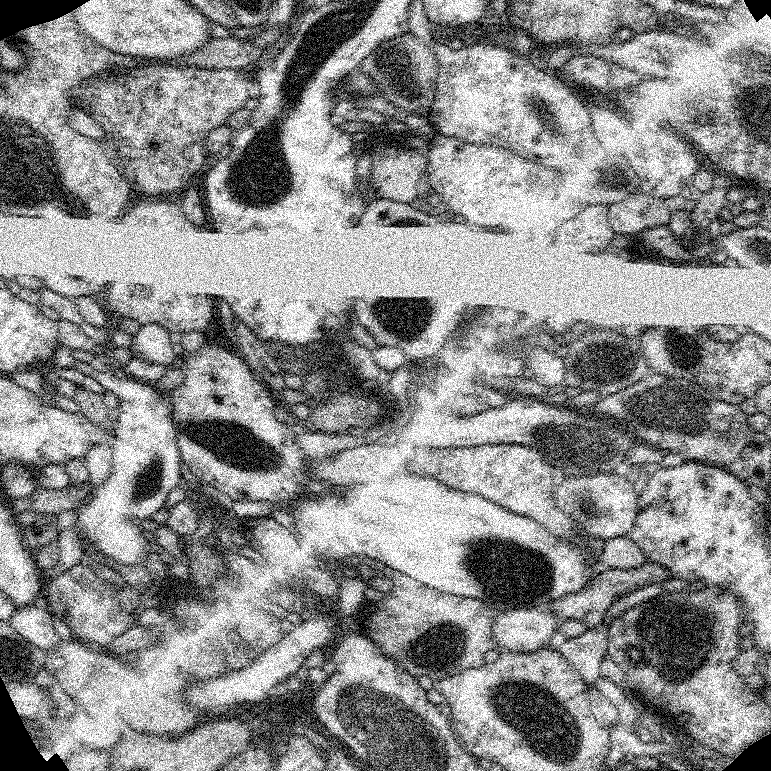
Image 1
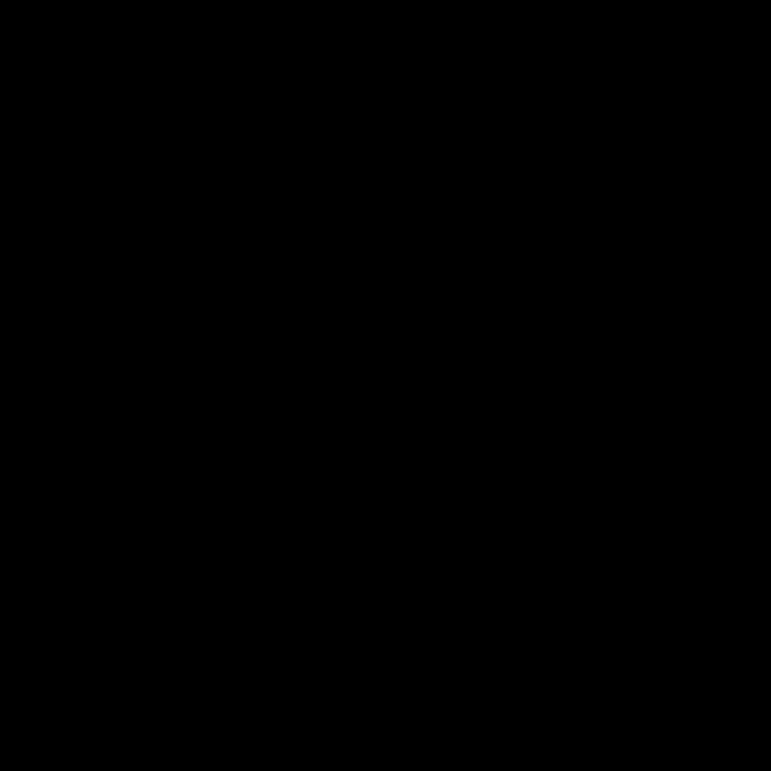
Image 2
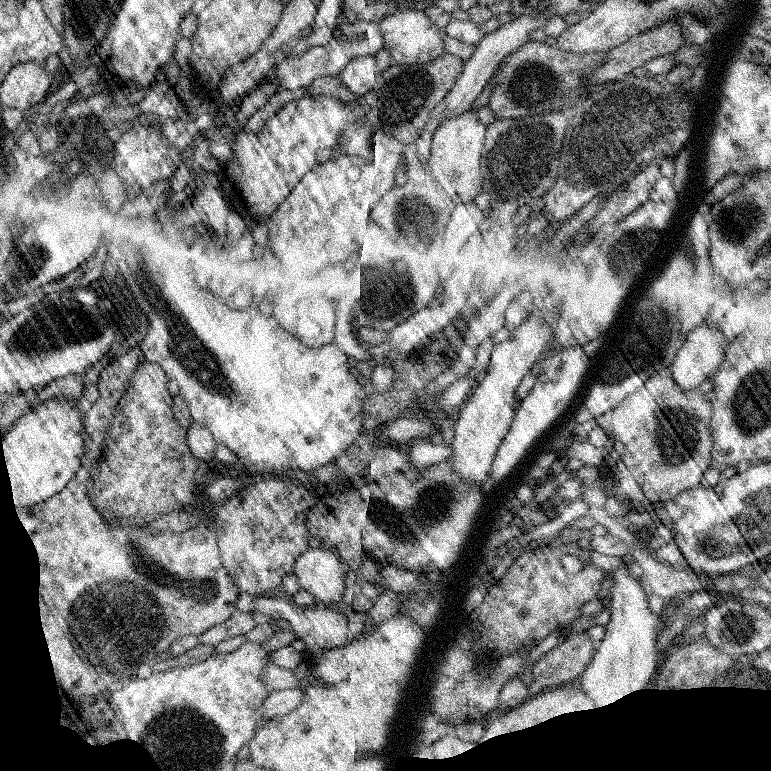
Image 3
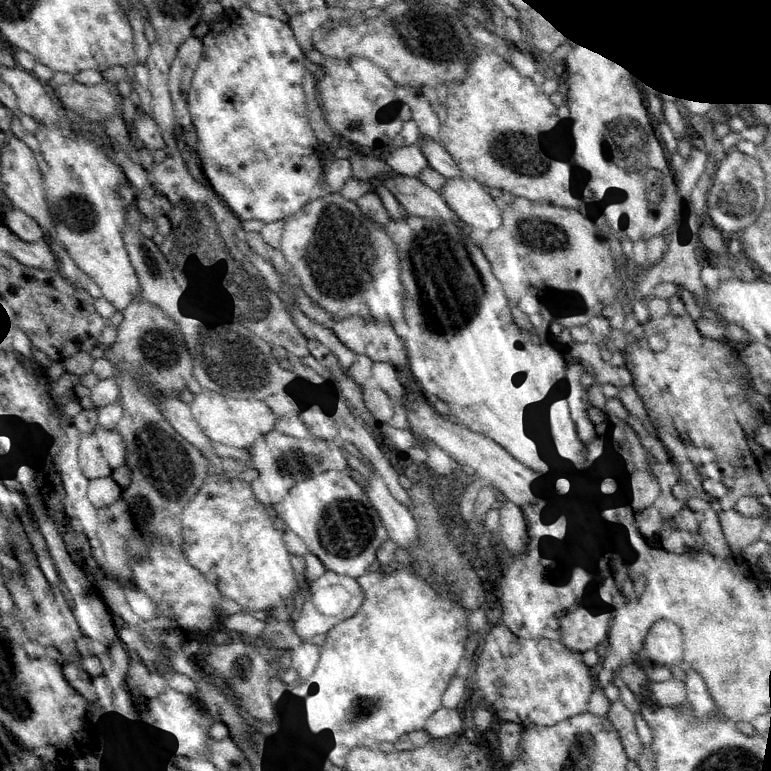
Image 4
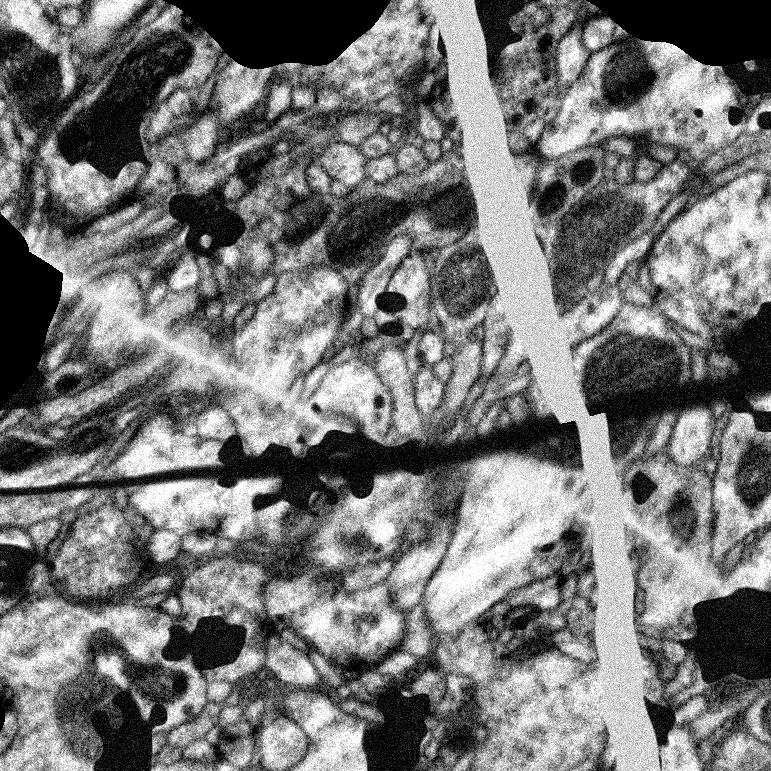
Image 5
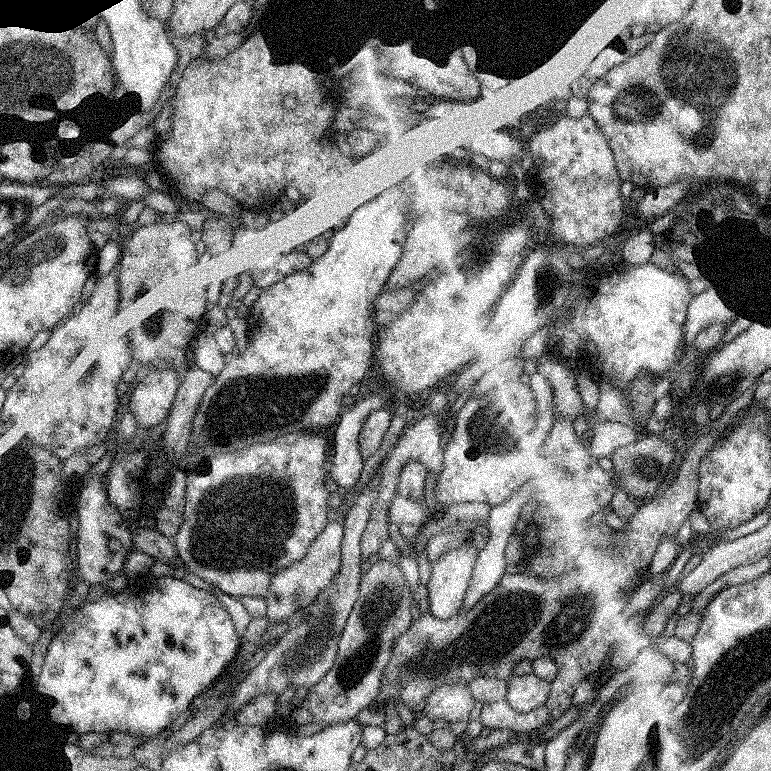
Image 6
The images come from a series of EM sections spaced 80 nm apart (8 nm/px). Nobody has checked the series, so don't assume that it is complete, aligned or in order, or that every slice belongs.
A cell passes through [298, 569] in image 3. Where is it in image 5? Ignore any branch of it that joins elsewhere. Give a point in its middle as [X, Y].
[289, 665]

